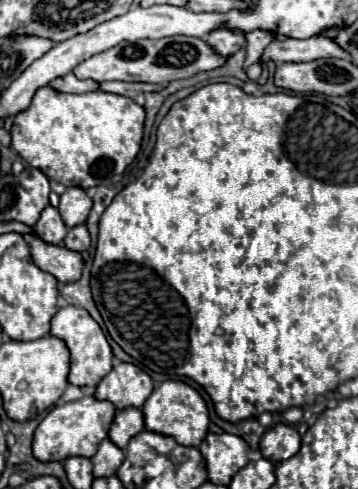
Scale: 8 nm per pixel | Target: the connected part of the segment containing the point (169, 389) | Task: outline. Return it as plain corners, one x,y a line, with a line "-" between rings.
164,381
162,385
158,385
152,391
152,395
146,399
142,413
148,431
174,437
180,445
186,447
198,447
202,443
202,437
206,437
208,433
208,423
210,423
208,407
200,397
200,393
190,385
186,385
184,381

